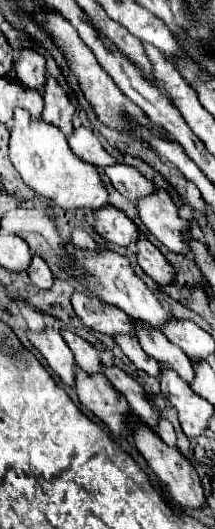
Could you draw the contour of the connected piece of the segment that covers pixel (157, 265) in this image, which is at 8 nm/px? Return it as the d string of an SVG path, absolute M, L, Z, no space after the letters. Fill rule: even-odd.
M137 240L137 262L141 266L141 270L151 276L157 284L165 286L171 284L175 270L169 266L169 262L165 260L165 256L157 250L157 246L153 246L149 240Z

